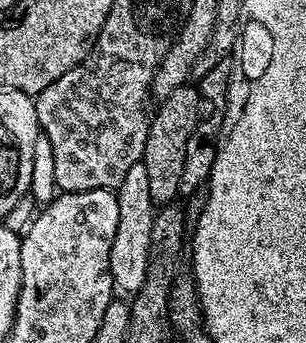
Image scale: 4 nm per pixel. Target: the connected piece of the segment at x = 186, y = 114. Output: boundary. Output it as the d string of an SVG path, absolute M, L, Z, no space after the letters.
M194 84L178 86L172 96L161 99L158 110L153 111L148 140L144 144L142 163L148 168L148 189L152 191L152 200L155 207L167 206L179 197L180 176L183 175L185 148L191 139L193 129L199 119L203 117L203 101L199 94L199 87Z

